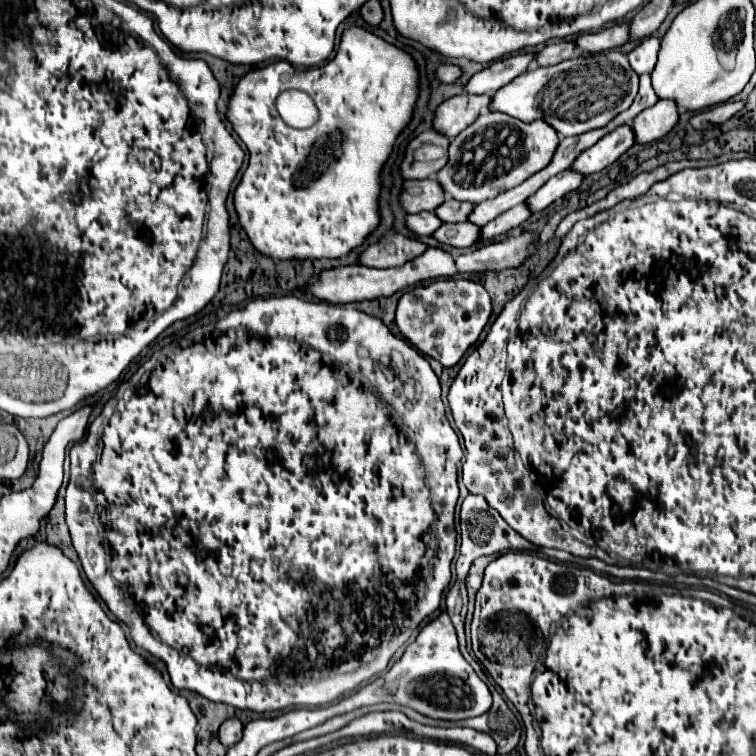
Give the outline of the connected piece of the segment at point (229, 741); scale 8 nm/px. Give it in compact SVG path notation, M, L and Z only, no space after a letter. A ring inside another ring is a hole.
M237 718L225 720L225 722L221 724L221 728L219 728L219 740L221 740L221 744L223 744L225 748L229 748L229 746L233 746L235 742L239 742L241 736L243 736L243 724L241 724L241 720L237 720Z

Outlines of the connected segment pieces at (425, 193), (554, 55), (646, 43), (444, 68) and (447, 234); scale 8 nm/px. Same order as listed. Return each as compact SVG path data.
M427 178L427 180L405 180L403 182L399 204L407 214L435 210L441 202L443 202L443 192L435 180Z
M553 42L535 54L535 66L553 66L575 56L573 42Z
M645 38L639 42L639 46L629 52L627 60L633 68L635 74L649 74L653 68L655 68L655 62L657 62L657 52L659 52L659 38Z
M441 64L435 70L435 78L441 80L441 82L445 82L445 84L455 82L459 76L461 76L461 68L459 66L453 66L453 64Z
M469 222L441 224L433 232L433 238L437 242L453 246L453 248L471 248L477 242L477 232L479 232L479 228L475 224L469 224Z

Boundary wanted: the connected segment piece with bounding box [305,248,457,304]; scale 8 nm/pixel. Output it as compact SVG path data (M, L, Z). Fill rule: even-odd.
M427 248L421 256L405 262L399 268L367 268L361 264L355 266L339 266L331 268L325 272L319 272L317 280L305 286L305 292L319 298L327 300L333 304L349 304L349 302L363 302L363 300L375 300L381 296L393 296L399 290L405 290L407 286L413 286L421 280L435 280L441 276L453 276L457 274L457 268L453 264L453 256L443 252L441 248Z

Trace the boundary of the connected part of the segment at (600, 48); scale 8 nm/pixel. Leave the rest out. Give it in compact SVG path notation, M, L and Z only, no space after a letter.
M615 24L601 32L579 36L575 40L575 46L583 54L599 54L599 52L609 52L609 50L625 44L627 36L629 36L629 24Z

